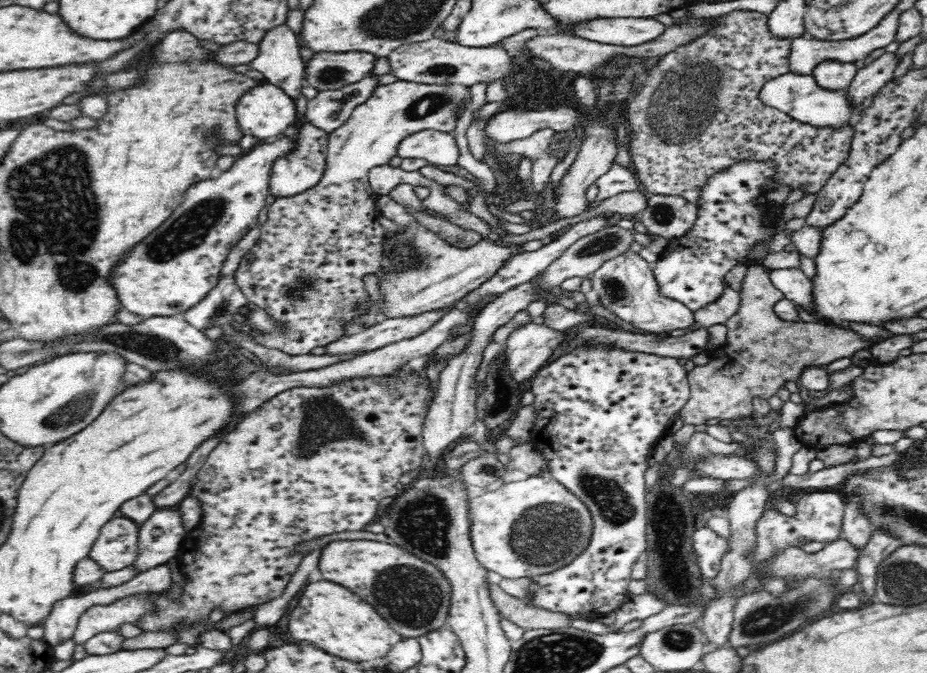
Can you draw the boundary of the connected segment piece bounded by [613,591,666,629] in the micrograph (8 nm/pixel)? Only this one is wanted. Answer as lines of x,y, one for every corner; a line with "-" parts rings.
646,591
640,595
630,595
630,598
615,611
615,628
619,629
632,622
632,620
644,620
649,616
660,612
666,607
666,603
656,595

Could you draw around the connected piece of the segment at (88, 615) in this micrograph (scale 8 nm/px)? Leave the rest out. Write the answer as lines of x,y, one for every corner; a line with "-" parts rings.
140,592
118,598
110,604
94,604
80,616
73,639
76,644
85,642
101,632
119,632
122,624
134,624
148,615
157,613
153,603
154,592

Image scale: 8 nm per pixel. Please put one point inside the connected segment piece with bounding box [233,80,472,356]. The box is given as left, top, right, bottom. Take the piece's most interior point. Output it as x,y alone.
307,268

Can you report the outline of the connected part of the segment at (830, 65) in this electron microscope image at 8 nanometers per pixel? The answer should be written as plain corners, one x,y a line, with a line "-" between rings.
824,60
814,66
812,76
817,83
828,90
840,90
850,86
857,73
854,63
838,62
837,60

